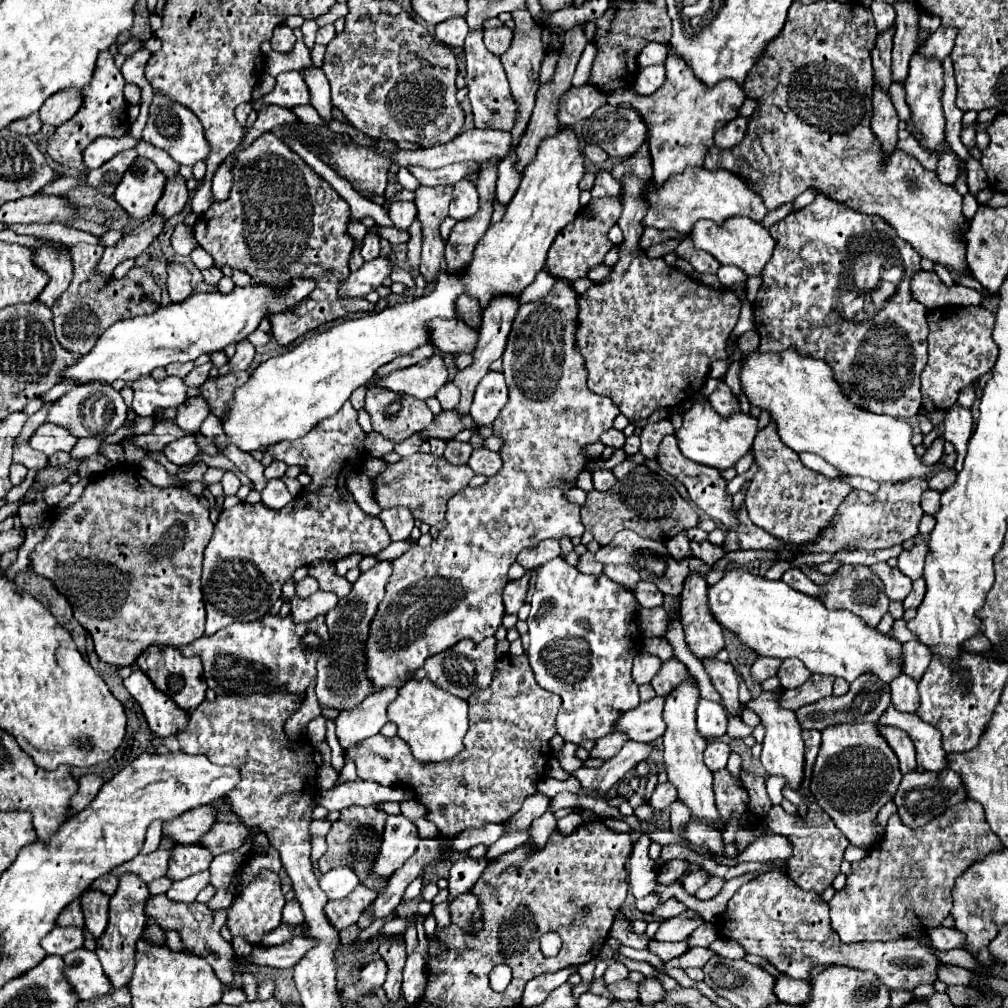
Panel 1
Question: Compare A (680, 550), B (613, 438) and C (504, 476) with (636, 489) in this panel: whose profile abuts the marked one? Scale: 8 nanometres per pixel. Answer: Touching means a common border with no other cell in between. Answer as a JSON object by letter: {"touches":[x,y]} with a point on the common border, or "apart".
{"A":{"touches":[674,535]},"B":"apart","C":{"touches":[580,518]}}

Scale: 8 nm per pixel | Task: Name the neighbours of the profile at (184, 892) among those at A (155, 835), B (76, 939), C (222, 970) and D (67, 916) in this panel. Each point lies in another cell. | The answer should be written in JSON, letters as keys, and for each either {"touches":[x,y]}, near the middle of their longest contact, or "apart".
{"A":"apart","B":"apart","C":{"touches":[178,902]},"D":"apart"}

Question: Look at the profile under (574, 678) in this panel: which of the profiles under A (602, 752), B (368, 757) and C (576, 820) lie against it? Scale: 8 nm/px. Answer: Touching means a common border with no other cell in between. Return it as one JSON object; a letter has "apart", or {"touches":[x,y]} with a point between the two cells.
{"A":{"touches":[603,736]},"B":{"touches":[545,689]},"C":"apart"}

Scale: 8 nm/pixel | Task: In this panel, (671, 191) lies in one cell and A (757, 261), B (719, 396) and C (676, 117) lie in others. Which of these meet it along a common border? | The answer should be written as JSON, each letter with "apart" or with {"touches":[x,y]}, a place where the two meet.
{"A":{"touches":[724,221]},"B":"apart","C":{"touches":[675,173]}}

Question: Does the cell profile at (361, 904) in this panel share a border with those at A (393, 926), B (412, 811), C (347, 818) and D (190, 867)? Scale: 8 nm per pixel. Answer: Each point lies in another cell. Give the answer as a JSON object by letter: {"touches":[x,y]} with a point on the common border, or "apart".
{"A":"apart","B":"apart","C":{"touches":[370,887]},"D":"apart"}

